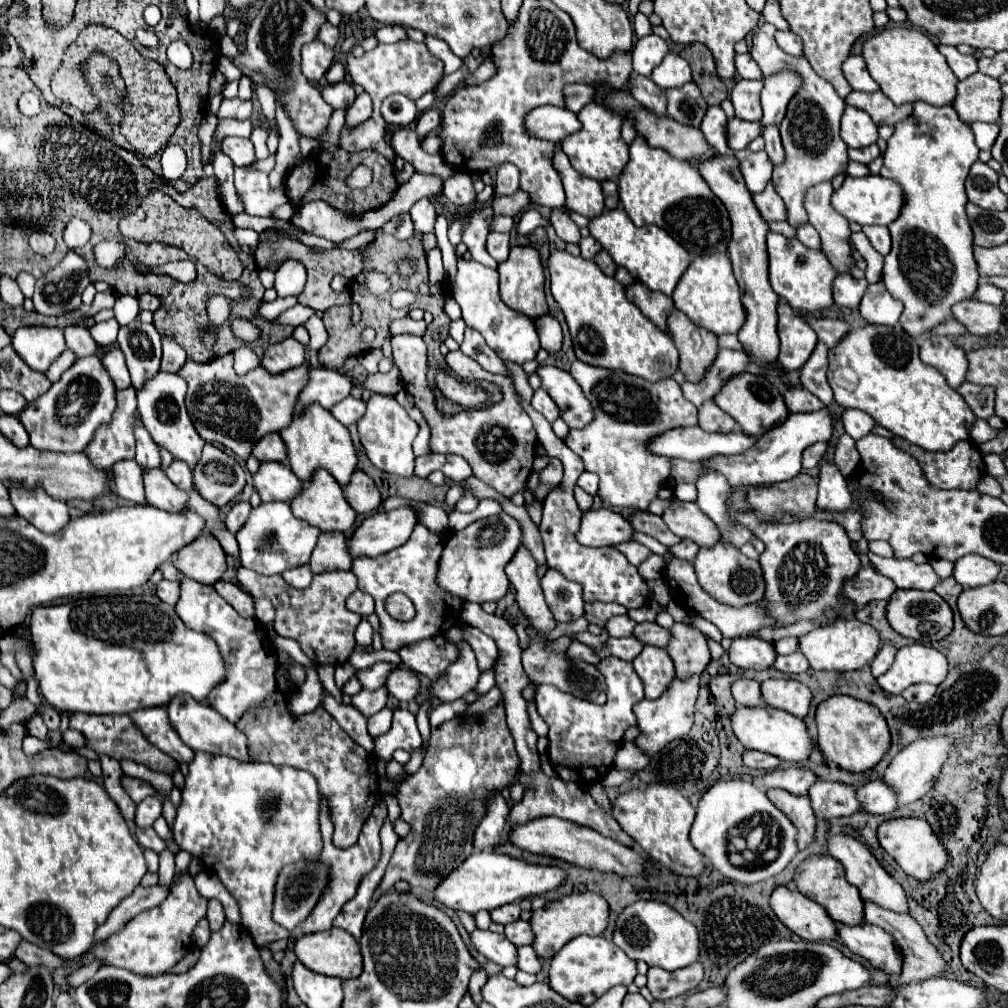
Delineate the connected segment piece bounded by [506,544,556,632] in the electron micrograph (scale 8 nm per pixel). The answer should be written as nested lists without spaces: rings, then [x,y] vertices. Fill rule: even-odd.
[[[524,544],[518,546],[512,560],[506,564],[506,574],[512,586],[516,588],[516,602],[522,614],[528,616],[530,624],[540,632],[550,632],[556,626],[556,622],[544,602],[540,578],[536,570],[538,570],[538,564]]]

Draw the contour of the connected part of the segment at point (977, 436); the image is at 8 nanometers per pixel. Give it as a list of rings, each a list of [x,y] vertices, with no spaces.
[[[976,420],[976,422],[972,424],[972,428],[970,428],[968,434],[970,434],[972,442],[976,442],[976,444],[984,444],[984,442],[988,442],[992,436],[996,436],[998,430],[990,428],[986,420]]]

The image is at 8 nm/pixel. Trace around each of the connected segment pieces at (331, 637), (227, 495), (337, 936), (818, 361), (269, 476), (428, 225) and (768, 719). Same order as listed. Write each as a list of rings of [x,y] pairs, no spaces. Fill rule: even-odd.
[[[240,566],[236,570],[236,578],[240,582],[240,586],[244,586],[252,596],[262,596],[268,598],[276,610],[276,618],[274,618],[274,630],[280,636],[292,638],[300,644],[302,652],[318,662],[318,660],[326,660],[326,662],[346,662],[348,656],[352,654],[356,642],[354,642],[354,630],[358,626],[358,622],[362,620],[360,614],[354,614],[350,610],[346,610],[344,602],[348,598],[348,594],[352,594],[356,590],[356,576],[352,574],[352,570],[332,570],[332,572],[322,572],[316,574],[310,582],[308,588],[294,588],[290,584],[284,582],[284,578],[280,574],[272,574],[272,576],[264,576],[264,574],[256,574],[254,570],[248,570],[244,566]]]
[[[212,444],[202,448],[202,456],[192,474],[194,488],[200,496],[218,508],[232,502],[246,484],[246,476],[238,460]]]
[[[344,930],[298,938],[294,952],[308,970],[324,976],[348,980],[362,974],[360,944],[350,934],[344,934]]]
[[[818,342],[812,356],[800,370],[800,384],[804,390],[816,394],[826,406],[830,406],[834,398],[832,388],[828,386],[826,380],[826,370],[828,370],[828,346]]]
[[[280,462],[264,464],[254,476],[254,486],[262,502],[290,502],[302,492],[302,482],[290,470],[290,466],[280,466]]]
[[[422,198],[418,200],[412,208],[410,208],[410,216],[414,222],[414,228],[420,230],[422,234],[434,232],[434,222],[436,222],[436,210],[430,198]]]
[[[770,706],[760,708],[760,710],[736,708],[736,714],[732,716],[732,730],[746,748],[768,752],[768,754],[778,756],[780,760],[792,762],[792,764],[804,764],[810,758],[810,752],[814,748],[806,722],[802,718],[796,718],[788,712],[782,712],[782,710],[776,710]]]

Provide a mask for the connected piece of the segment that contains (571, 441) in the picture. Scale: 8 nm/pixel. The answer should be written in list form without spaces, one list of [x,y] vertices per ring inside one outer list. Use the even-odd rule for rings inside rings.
[[[572,362],[572,378],[582,386],[594,408],[594,422],[582,430],[570,430],[564,444],[576,452],[588,472],[600,476],[598,496],[608,506],[622,506],[634,510],[646,510],[650,500],[656,498],[656,490],[670,476],[670,460],[648,452],[648,440],[660,432],[678,426],[696,426],[696,406],[690,404],[674,378],[648,382],[644,378]]]

